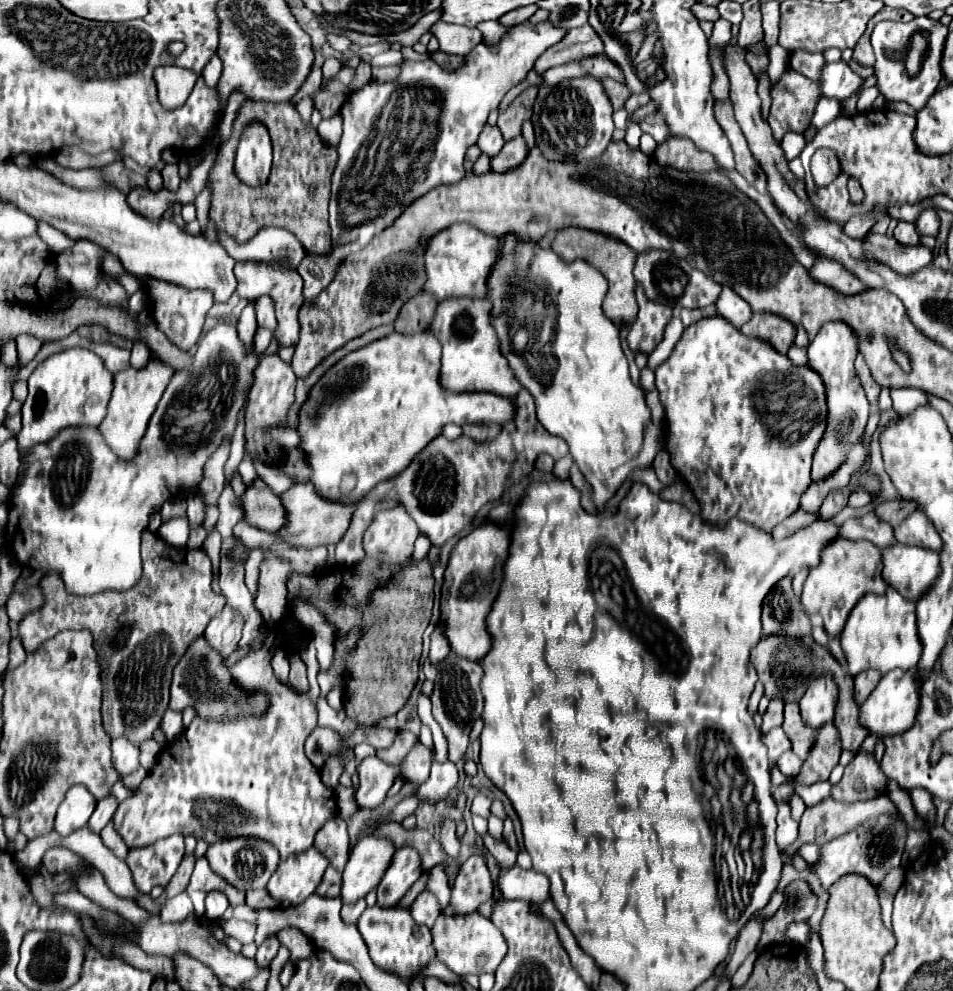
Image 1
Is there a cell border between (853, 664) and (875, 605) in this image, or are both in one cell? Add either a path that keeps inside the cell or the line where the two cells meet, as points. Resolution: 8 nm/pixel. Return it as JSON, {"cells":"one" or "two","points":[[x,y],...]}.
{"cells":"one","points":[[864,635]]}

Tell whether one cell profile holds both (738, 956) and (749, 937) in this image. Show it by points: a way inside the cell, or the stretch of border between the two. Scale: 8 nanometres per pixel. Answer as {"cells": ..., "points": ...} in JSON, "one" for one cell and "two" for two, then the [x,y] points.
{"cells":"one","points":[[743,945]]}

